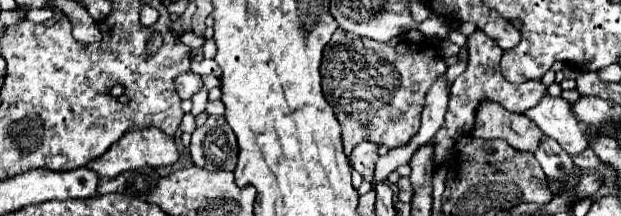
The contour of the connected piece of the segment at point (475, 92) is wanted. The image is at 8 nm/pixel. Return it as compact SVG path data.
M476 30L472 36L468 36L468 44L470 44L468 68L466 68L464 74L460 74L454 80L452 90L450 90L450 104L448 104L446 120L432 140L434 146L436 146L436 158L434 158L436 166L440 166L444 162L444 156L448 154L448 150L452 150L456 146L458 138L470 136L470 130L474 126L474 112L476 112L480 100L484 100L484 98L494 100L494 102L500 102L508 112L522 114L528 108L532 108L534 104L538 104L538 100L546 92L546 86L541 80L528 80L522 84L510 84L508 80L504 80L504 76L500 72L502 48L498 48L498 44L494 44L494 40L490 40L480 30Z

